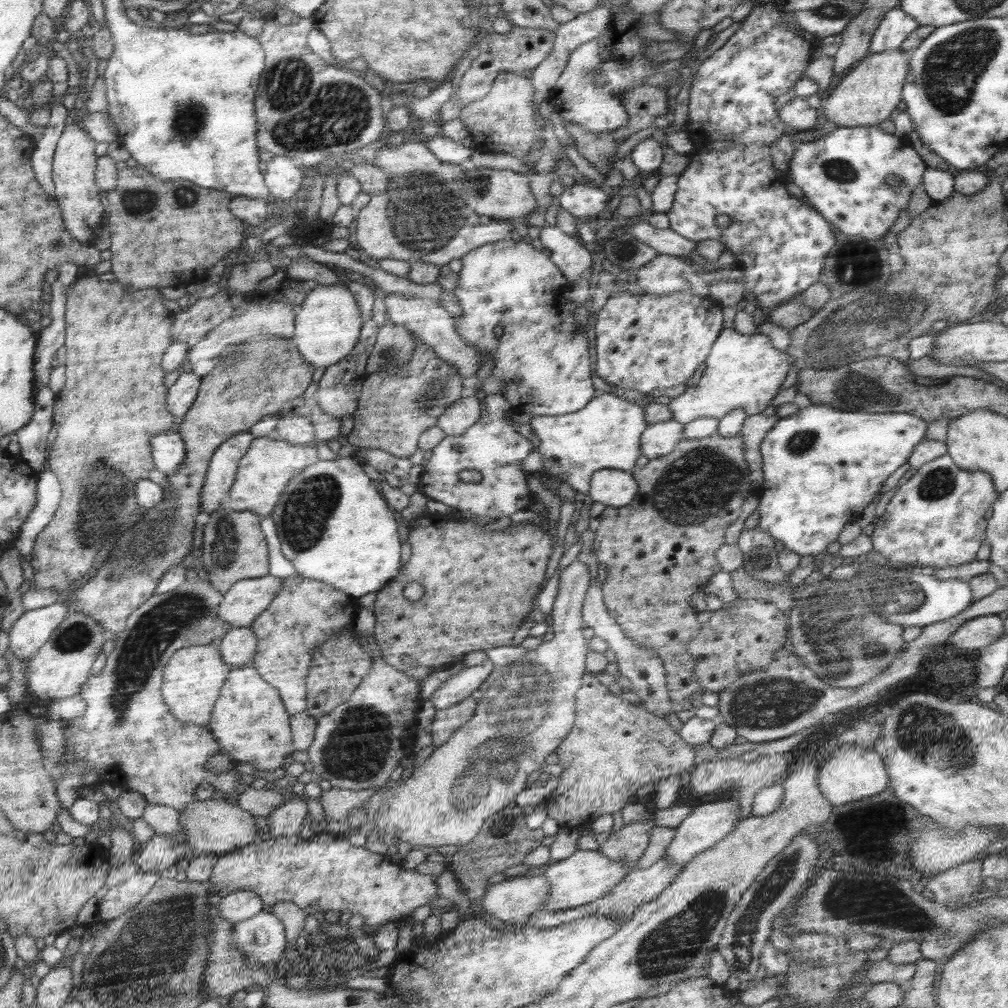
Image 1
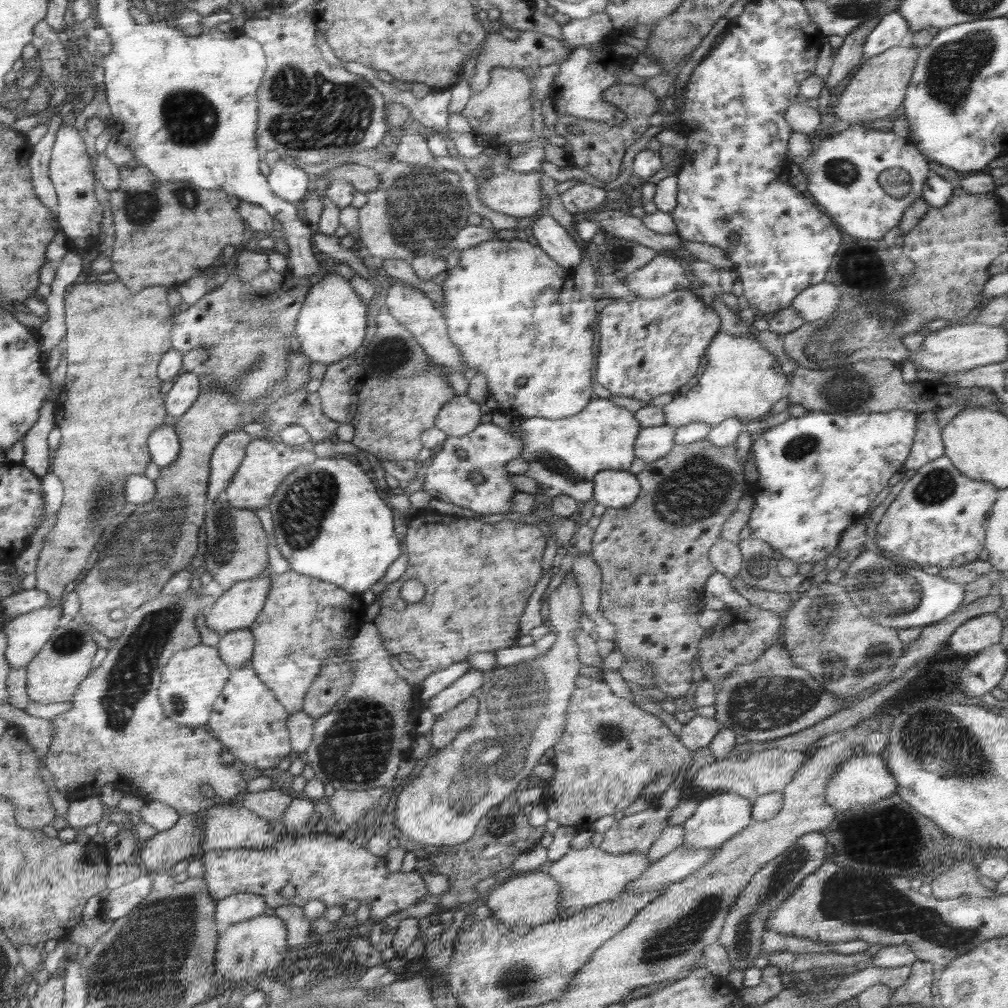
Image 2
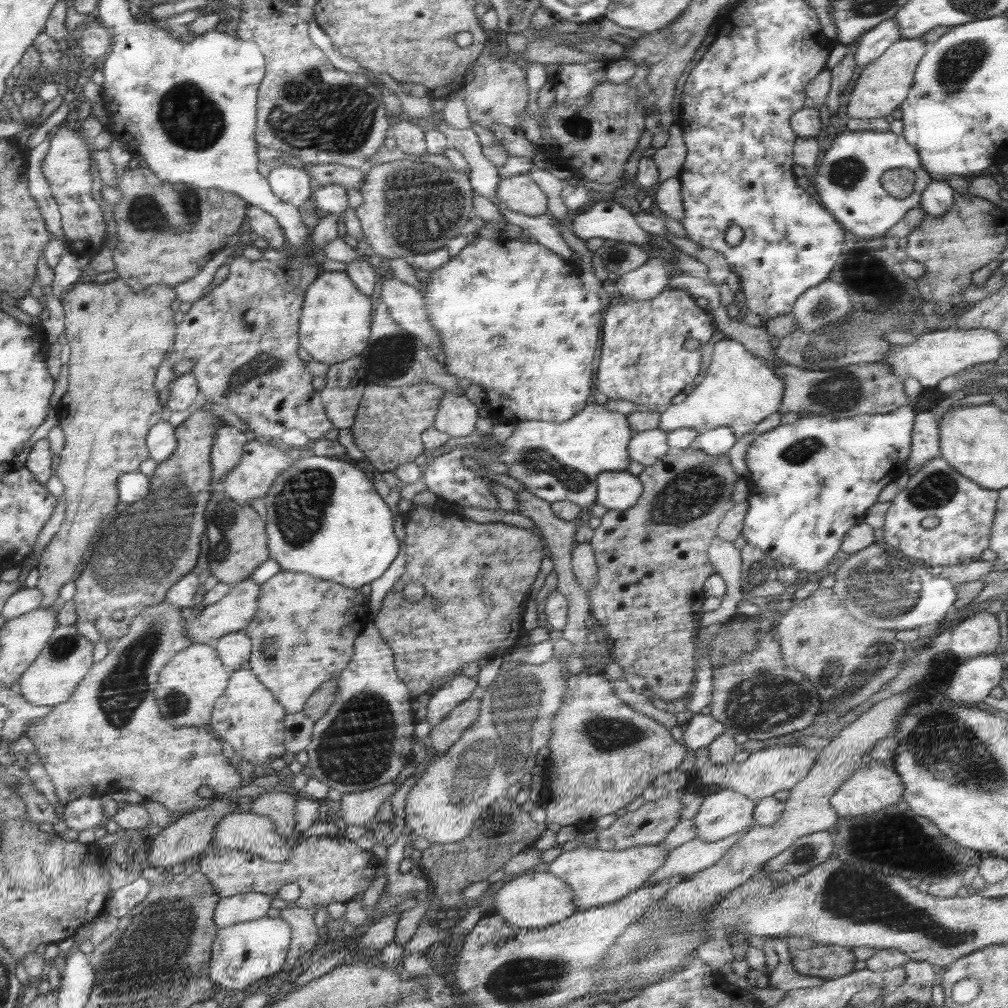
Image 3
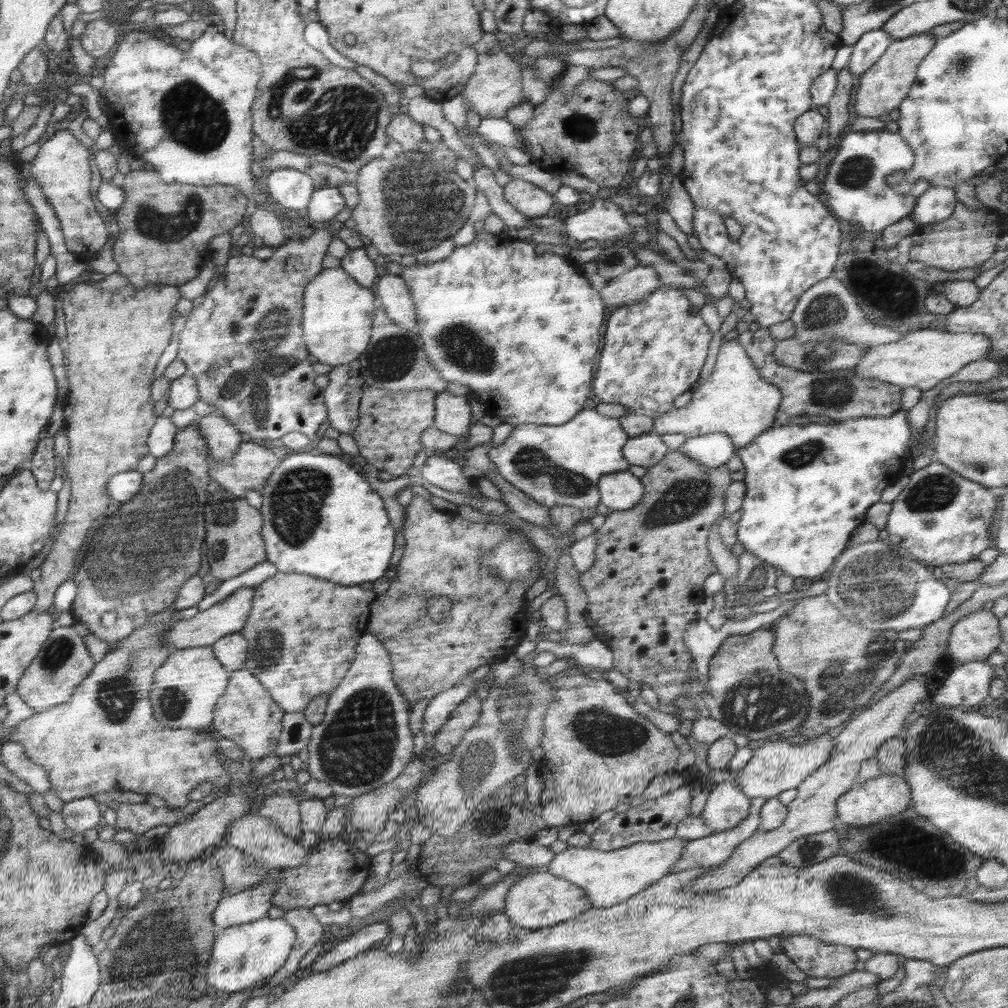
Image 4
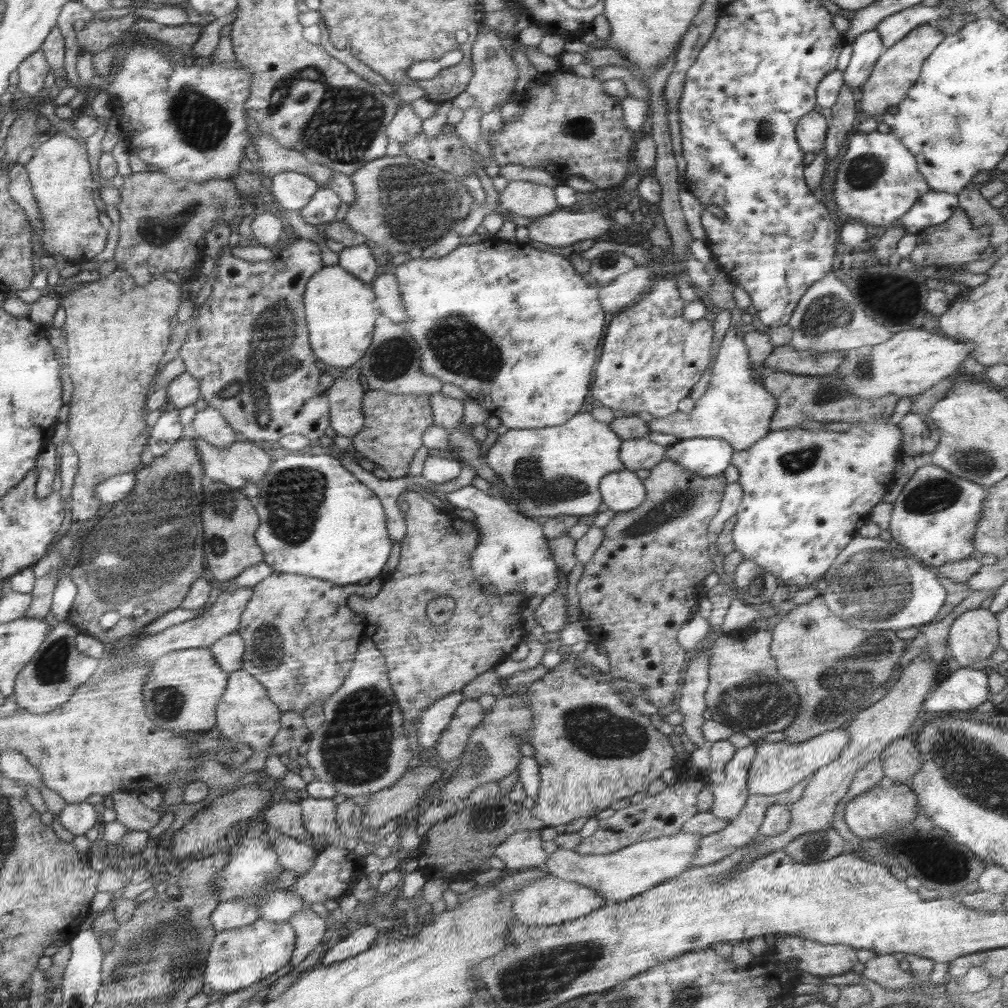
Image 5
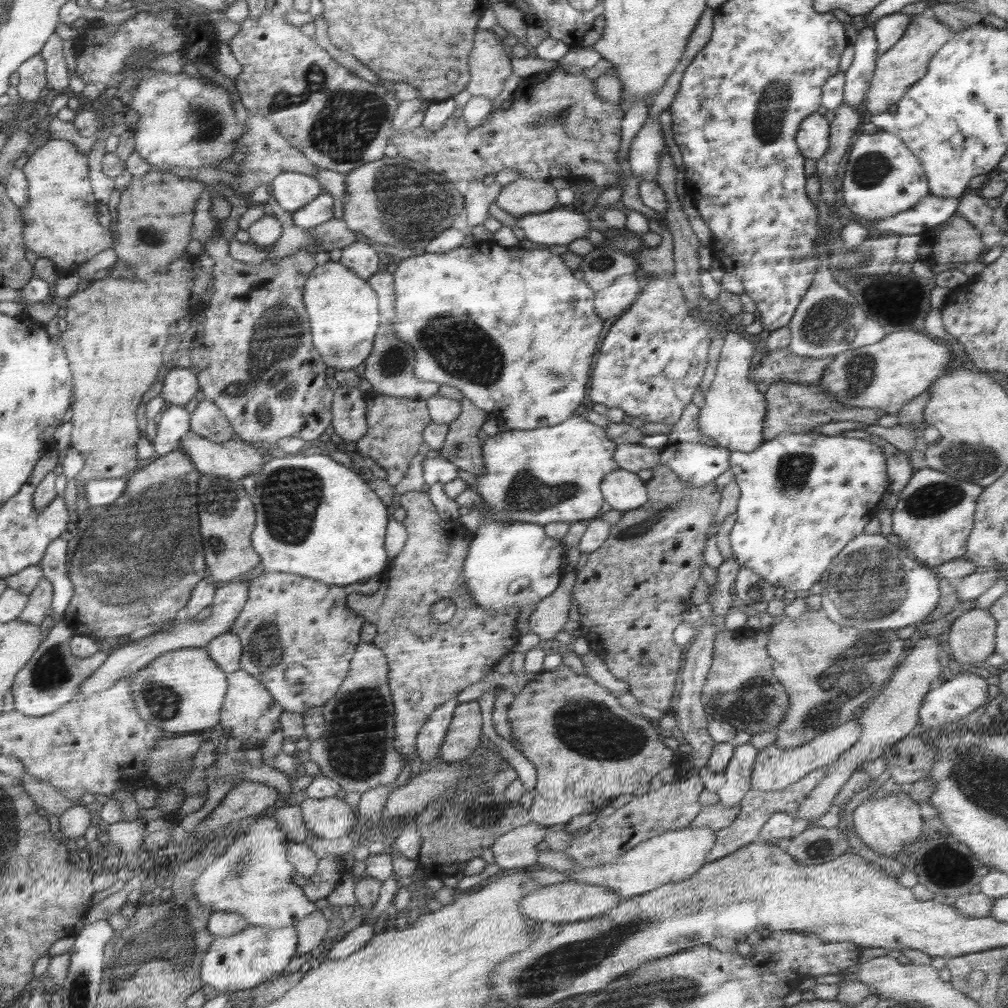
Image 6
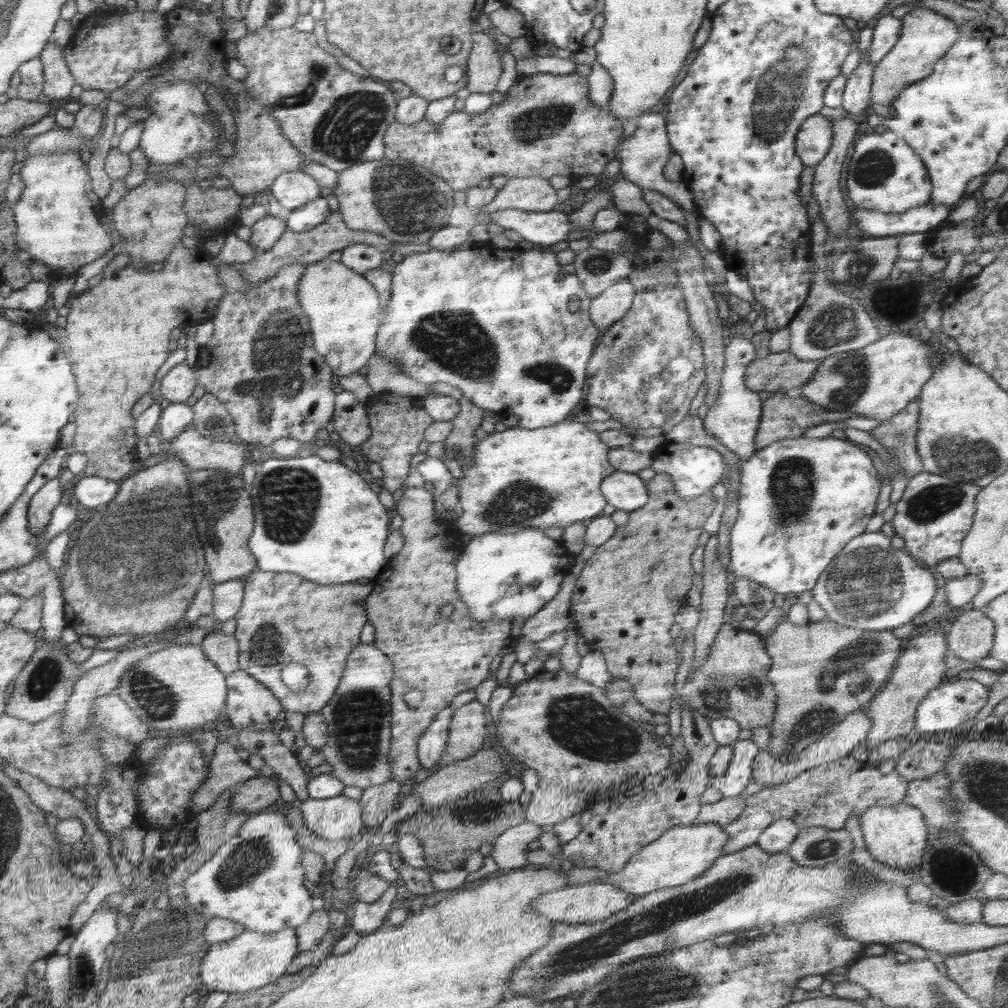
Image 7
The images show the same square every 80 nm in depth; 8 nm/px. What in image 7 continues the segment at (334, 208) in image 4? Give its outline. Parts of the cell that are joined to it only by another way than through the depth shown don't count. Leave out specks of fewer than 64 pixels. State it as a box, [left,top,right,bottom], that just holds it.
[285,192,332,232]

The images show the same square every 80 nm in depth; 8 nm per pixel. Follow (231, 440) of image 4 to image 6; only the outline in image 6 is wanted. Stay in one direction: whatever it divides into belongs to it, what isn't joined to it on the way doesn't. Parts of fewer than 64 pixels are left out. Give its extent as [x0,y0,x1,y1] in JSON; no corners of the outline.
[190,399,236,444]

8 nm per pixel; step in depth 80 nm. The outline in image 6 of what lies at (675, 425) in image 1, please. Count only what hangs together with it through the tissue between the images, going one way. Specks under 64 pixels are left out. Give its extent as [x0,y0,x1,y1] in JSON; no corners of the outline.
[614,443,662,471]

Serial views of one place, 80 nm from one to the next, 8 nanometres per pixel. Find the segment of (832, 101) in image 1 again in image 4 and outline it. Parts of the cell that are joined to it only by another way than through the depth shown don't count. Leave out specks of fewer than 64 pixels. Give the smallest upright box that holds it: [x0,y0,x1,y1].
[854,32,936,116]

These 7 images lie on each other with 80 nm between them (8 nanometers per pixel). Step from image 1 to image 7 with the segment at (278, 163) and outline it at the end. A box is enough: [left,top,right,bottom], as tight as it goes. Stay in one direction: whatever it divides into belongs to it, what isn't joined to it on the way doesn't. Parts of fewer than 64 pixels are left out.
[268,170,322,210]

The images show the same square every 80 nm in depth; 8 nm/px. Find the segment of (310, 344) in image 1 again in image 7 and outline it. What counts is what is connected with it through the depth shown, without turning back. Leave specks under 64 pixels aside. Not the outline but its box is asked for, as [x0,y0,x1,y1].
[298,258,381,378]

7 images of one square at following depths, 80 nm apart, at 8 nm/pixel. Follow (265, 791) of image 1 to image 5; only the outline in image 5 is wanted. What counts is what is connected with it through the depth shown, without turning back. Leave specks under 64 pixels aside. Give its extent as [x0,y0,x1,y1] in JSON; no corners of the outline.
[260,795,309,843]

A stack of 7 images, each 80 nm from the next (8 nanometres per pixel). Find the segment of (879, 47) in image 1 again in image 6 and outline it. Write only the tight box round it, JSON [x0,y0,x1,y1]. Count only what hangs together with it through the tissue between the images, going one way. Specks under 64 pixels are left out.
[843,28,879,110]

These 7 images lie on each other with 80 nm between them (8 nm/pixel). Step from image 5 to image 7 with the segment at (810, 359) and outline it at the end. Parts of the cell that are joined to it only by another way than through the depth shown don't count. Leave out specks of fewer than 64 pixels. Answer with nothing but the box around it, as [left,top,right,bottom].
[746,350,822,393]

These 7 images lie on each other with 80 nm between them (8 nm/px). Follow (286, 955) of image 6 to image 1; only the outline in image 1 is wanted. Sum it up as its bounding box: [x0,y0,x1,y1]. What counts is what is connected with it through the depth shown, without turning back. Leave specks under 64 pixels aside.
[234,911,284,969]

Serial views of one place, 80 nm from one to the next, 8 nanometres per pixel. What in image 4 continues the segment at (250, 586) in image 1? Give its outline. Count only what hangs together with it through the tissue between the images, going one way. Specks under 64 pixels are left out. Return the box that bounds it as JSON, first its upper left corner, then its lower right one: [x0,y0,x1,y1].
[163,587,255,650]

